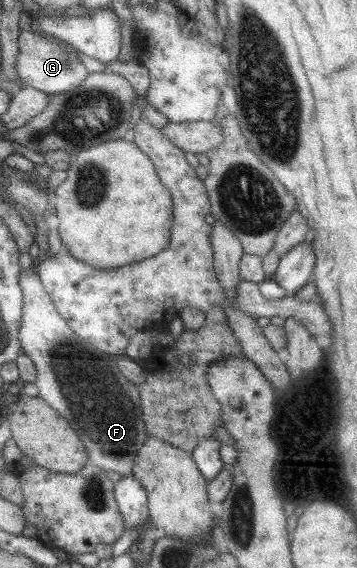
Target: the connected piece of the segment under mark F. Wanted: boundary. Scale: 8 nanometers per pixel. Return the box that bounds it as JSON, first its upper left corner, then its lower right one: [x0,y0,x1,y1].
[19,268,147,476]

